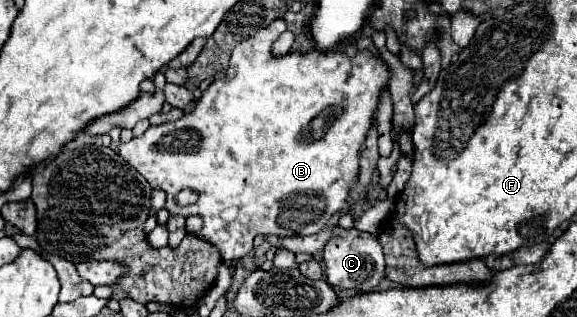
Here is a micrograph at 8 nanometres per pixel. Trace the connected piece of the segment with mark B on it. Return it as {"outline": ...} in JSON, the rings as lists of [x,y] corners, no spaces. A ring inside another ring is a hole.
{"outline":[[[275,19],[269,27],[259,29],[253,37],[241,41],[231,55],[229,61],[229,69],[225,73],[225,77],[221,81],[213,81],[205,93],[201,95],[199,103],[193,107],[193,111],[185,113],[181,119],[177,121],[167,121],[161,125],[151,125],[141,137],[133,137],[127,143],[119,145],[119,155],[129,161],[133,167],[137,167],[137,171],[141,171],[141,175],[151,183],[151,187],[159,187],[163,191],[167,191],[167,203],[165,207],[169,209],[171,215],[201,215],[203,217],[203,229],[199,233],[199,237],[205,237],[207,241],[211,241],[213,245],[217,245],[217,249],[221,251],[221,257],[225,261],[229,259],[241,259],[247,253],[251,253],[253,249],[253,239],[255,235],[279,235],[279,237],[293,237],[293,235],[315,235],[321,229],[325,229],[327,221],[337,213],[343,211],[349,203],[349,195],[351,189],[357,185],[359,181],[359,159],[361,159],[361,149],[363,143],[367,139],[369,129],[373,127],[373,119],[379,107],[379,99],[381,93],[385,89],[385,85],[389,85],[391,81],[391,67],[383,61],[383,57],[379,53],[371,53],[371,51],[357,51],[355,57],[349,57],[343,51],[317,51],[311,49],[307,53],[303,51],[289,51],[287,55],[273,55],[271,53],[271,45],[277,41],[277,37],[285,31],[285,19]],[[185,187],[197,187],[199,193],[199,201],[187,207],[181,207],[175,197],[181,189]]]}

